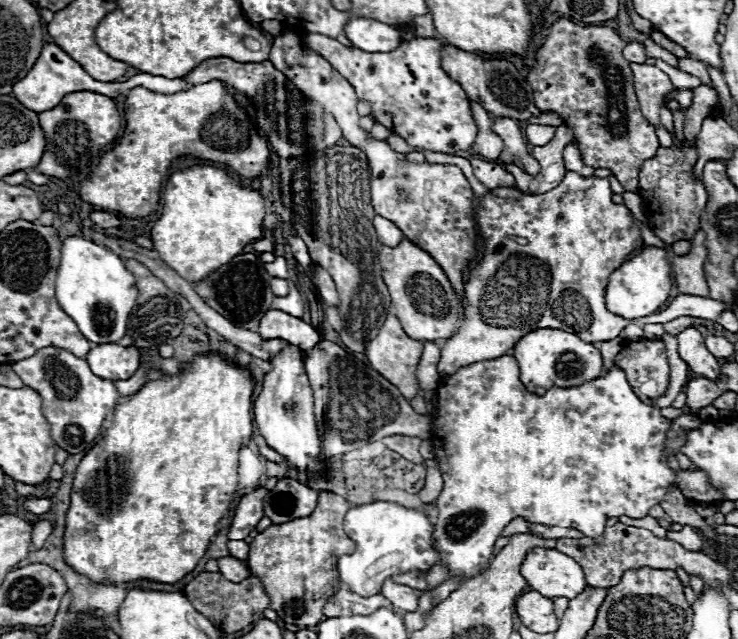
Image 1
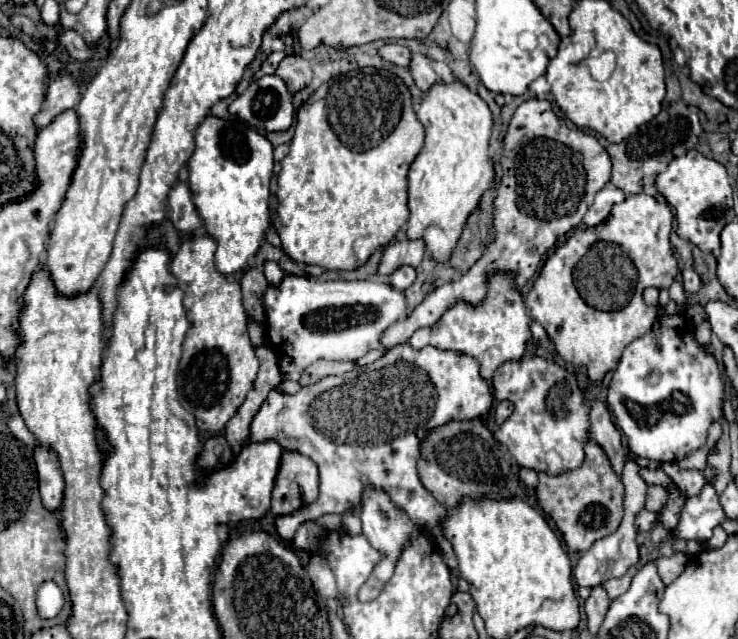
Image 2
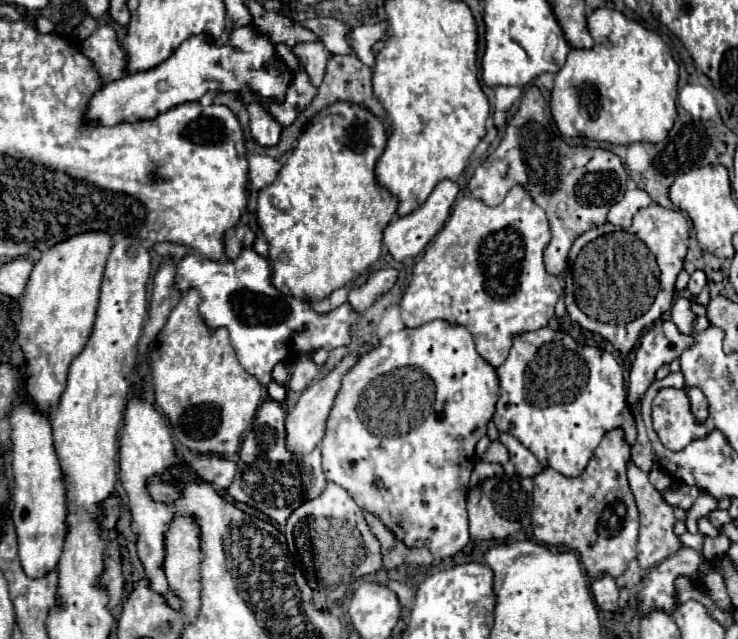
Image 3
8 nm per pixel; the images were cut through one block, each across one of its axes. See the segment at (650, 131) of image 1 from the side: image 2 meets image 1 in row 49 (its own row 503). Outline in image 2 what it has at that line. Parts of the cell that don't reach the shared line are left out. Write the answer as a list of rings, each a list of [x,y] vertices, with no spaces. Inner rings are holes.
[[[586,442],[584,452],[586,458],[576,470],[556,476],[540,472],[540,484],[536,490],[538,504],[556,522],[556,528],[562,532],[562,538],[572,552],[588,550],[596,540],[614,534],[624,512],[624,484],[622,478],[612,470],[608,456],[594,442]]]

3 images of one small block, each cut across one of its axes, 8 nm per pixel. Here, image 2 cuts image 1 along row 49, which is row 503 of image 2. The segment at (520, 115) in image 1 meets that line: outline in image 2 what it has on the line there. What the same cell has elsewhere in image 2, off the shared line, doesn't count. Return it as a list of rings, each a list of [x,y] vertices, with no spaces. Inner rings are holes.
[[[452,420],[428,430],[420,444],[418,476],[424,488],[444,506],[458,506],[462,496],[496,496],[504,488],[506,460],[498,450],[492,432],[480,420]]]

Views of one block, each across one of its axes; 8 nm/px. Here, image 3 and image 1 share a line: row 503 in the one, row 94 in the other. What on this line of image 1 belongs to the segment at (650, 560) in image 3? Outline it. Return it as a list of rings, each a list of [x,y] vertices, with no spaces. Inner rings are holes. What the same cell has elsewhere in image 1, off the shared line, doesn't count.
[[[630,64],[634,74],[634,88],[644,118],[650,124],[660,122],[660,110],[666,106],[668,92],[674,90],[666,72],[648,64]]]

